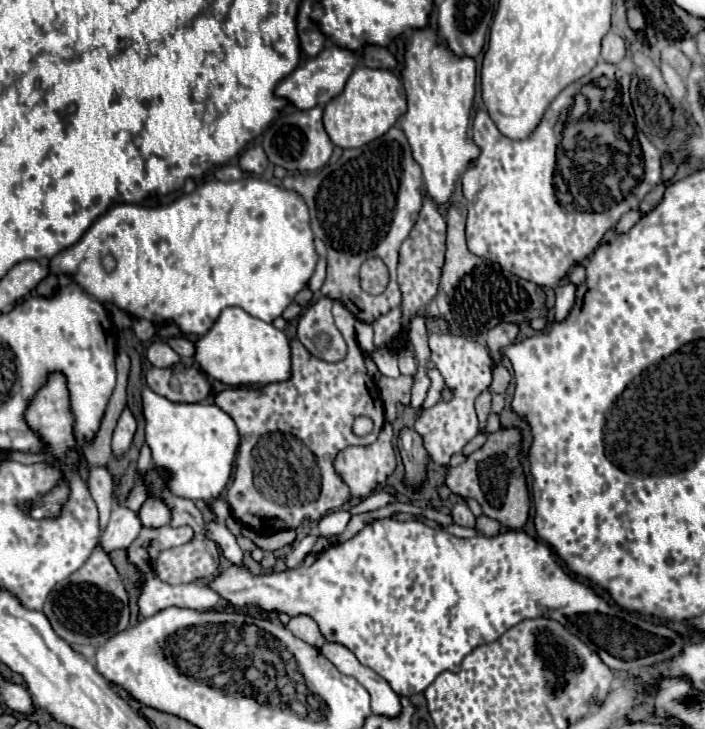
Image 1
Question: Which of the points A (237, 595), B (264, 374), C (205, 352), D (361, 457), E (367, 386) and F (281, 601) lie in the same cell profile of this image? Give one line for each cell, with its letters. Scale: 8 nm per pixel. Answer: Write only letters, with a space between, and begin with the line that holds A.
A F
B C
D
E

